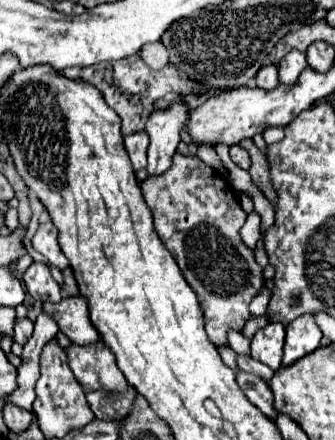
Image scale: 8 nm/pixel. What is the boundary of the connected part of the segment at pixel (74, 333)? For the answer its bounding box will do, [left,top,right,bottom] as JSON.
[44,296,100,346]

